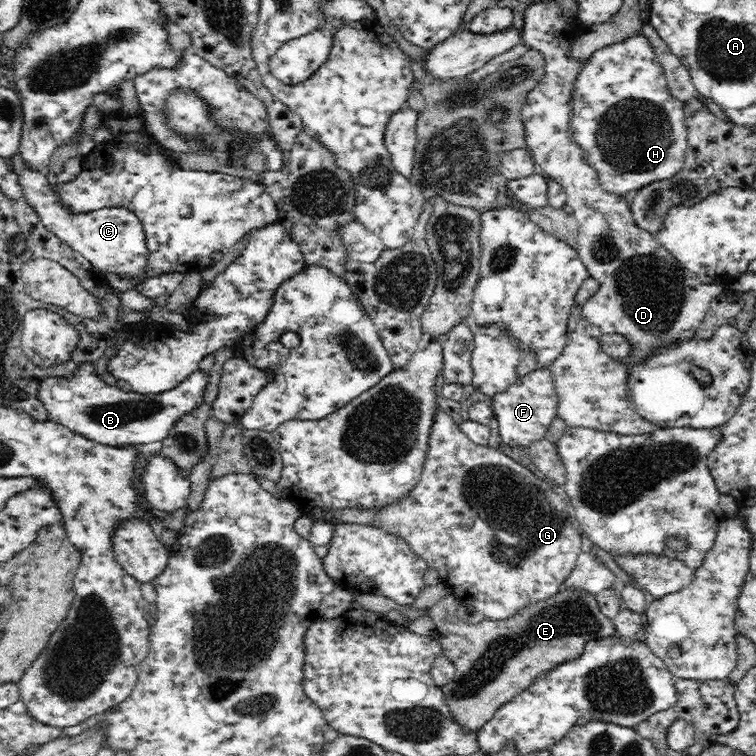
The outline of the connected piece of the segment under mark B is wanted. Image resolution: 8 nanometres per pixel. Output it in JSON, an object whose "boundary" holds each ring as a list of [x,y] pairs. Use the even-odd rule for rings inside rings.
{"boundary":[[[93,364],[84,366],[84,370],[72,380],[46,380],[42,385],[42,400],[48,406],[50,420],[66,426],[75,434],[115,447],[148,444],[168,438],[178,422],[205,404],[204,393],[209,378],[210,372],[196,370],[175,388],[159,394],[122,392],[98,378],[94,374]]]}

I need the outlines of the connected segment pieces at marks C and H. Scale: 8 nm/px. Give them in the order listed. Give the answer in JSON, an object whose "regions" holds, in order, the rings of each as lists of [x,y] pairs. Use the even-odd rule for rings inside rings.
{"regions":[[[[22,157],[16,160],[13,171],[18,177],[23,194],[28,195],[29,201],[40,211],[46,228],[71,244],[71,247],[87,258],[98,271],[136,274],[146,264],[148,249],[143,224],[132,211],[124,207],[114,207],[94,211],[87,216],[70,216],[70,213],[58,204],[53,194],[54,187],[44,182],[43,175],[36,166],[31,166]]],[[[636,35],[595,50],[574,76],[571,105],[573,109],[567,130],[570,141],[582,149],[583,162],[594,169],[600,189],[623,197],[632,190],[639,191],[672,178],[682,170],[688,148],[683,101],[670,94],[664,67],[646,36]]]]}

